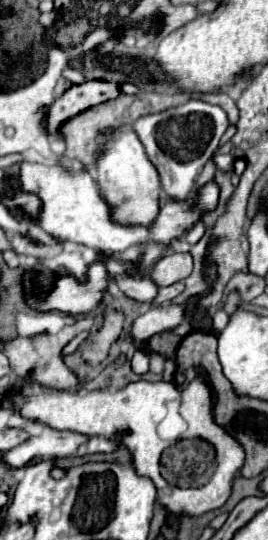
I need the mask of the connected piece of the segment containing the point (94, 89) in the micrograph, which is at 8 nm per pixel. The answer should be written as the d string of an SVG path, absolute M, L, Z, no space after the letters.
M86 81L80 85L72 85L62 97L58 97L46 111L44 123L50 135L58 135L60 127L72 119L74 115L116 99L120 95L120 87L108 81Z

